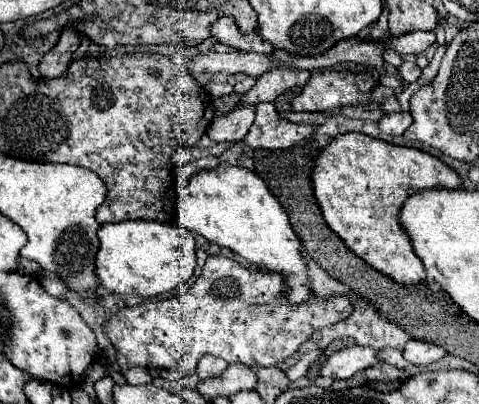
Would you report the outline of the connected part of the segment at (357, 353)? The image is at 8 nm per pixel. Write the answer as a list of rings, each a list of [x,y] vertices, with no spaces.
[[[352,346],[352,348],[338,350],[320,368],[320,374],[330,376],[334,380],[348,380],[360,370],[382,364],[382,360],[378,358],[376,352],[378,350],[374,350],[370,346]]]

